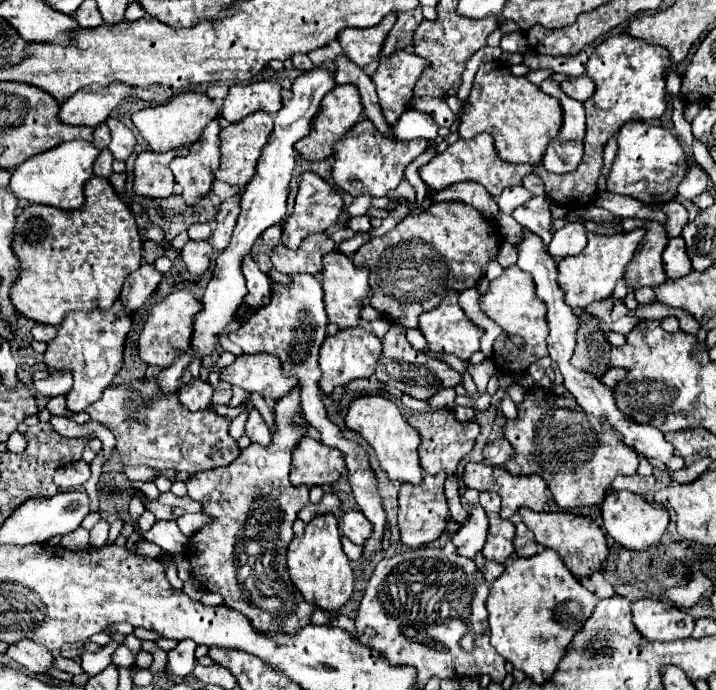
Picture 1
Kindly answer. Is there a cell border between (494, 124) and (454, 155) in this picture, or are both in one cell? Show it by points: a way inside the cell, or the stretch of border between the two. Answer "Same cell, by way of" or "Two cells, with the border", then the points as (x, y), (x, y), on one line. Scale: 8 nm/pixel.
Two cells, with the border (461, 138), (468, 140), (483, 132), (489, 133), (494, 138), (494, 145), (498, 155), (504, 161), (534, 166)

